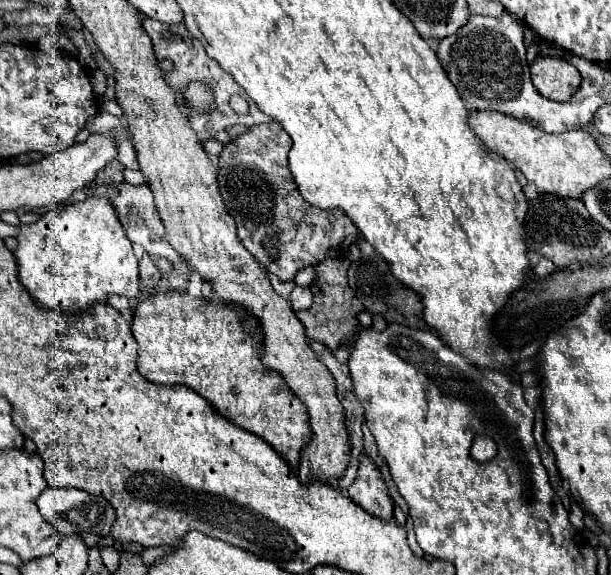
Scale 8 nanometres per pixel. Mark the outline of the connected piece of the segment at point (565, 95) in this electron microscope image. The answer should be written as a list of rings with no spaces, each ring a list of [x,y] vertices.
[[[537,57],[531,65],[531,79],[537,91],[551,101],[569,101],[581,85],[577,67],[561,57]]]

